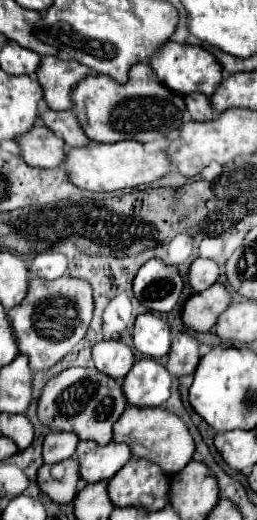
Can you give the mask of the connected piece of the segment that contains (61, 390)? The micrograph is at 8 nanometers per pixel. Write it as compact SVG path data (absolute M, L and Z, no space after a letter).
M71 367L53 377L41 397L39 397L39 419L43 425L57 431L75 431L81 439L97 441L99 445L107 445L113 437L113 425L123 415L127 407L127 399L123 395L121 383L117 379L99 373L99 369L87 367Z

